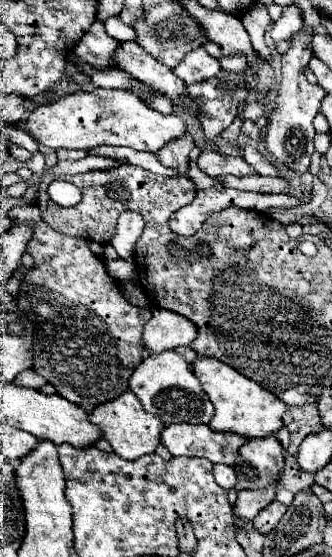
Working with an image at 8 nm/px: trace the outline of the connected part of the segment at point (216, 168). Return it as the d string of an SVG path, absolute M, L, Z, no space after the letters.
M204 150L198 156L198 168L208 174L210 178L218 178L218 176L226 176L226 174L234 174L234 176L250 176L256 174L256 170L246 164L244 158L240 156L226 156L220 152L208 152Z

